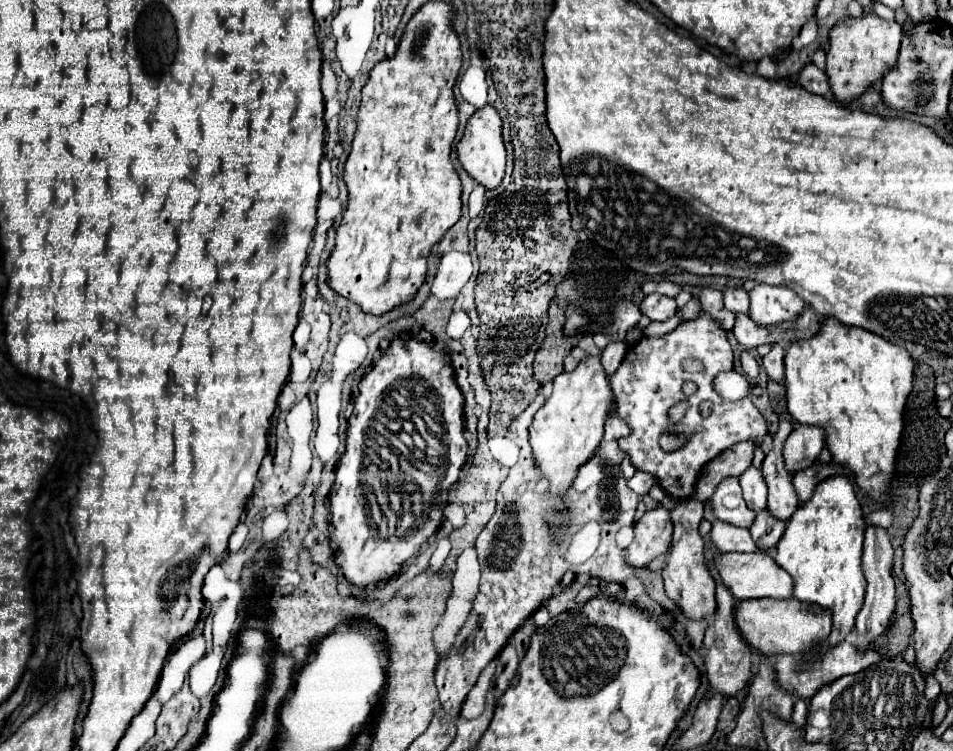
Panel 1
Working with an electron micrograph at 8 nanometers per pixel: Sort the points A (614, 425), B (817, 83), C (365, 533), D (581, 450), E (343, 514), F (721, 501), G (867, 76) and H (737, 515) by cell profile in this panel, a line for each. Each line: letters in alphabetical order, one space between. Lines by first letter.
A
B
C E
D
F H
G

